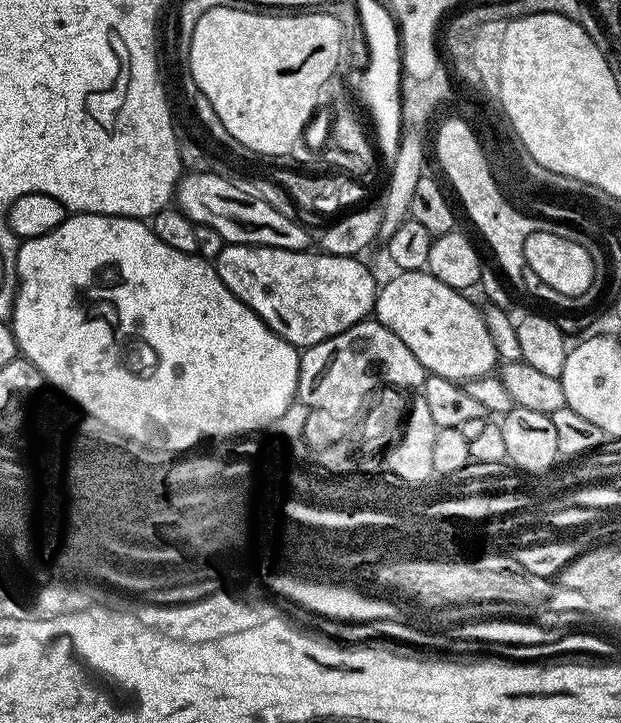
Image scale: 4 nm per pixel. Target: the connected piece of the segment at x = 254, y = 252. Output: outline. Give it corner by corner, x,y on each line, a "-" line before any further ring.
225,244
216,259
218,278
232,293
264,319
272,331
277,332
287,344
297,350
314,346
318,342
326,342
334,338
334,334
342,334
342,330
350,330
359,320
369,319
376,307
378,280
363,264
363,259
354,256
332,256
323,250
282,250
257,244

